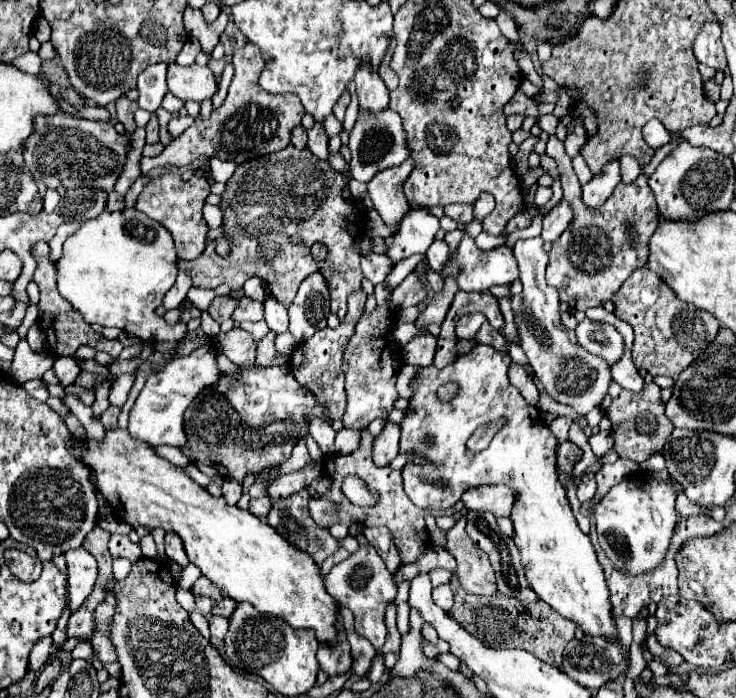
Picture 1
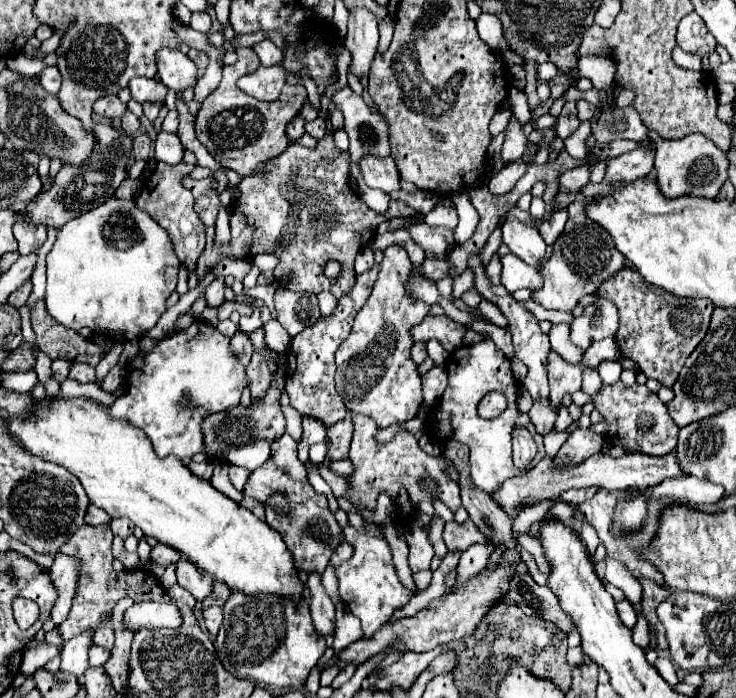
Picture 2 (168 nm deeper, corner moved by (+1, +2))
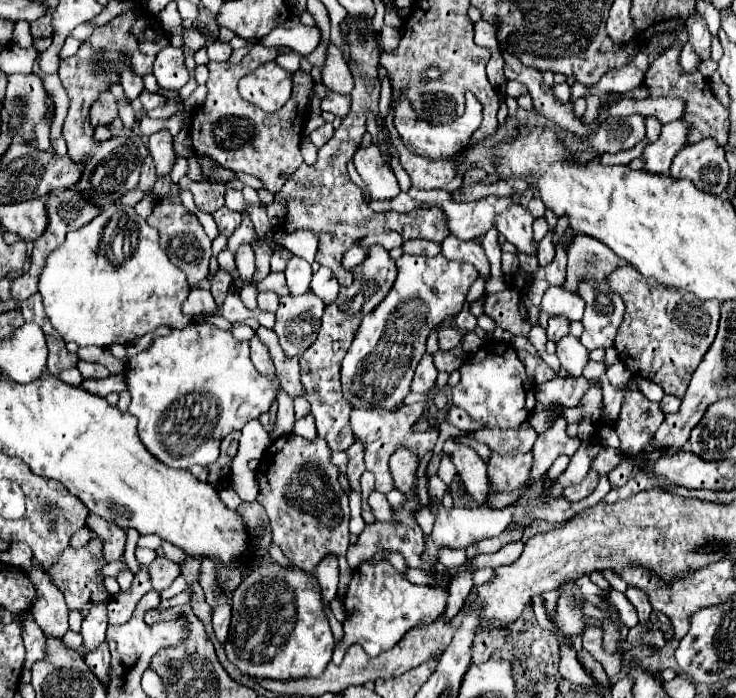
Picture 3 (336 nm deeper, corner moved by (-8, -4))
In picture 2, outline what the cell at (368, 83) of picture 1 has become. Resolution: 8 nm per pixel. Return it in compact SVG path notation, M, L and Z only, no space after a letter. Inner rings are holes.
M351 8L349 10L349 32L345 38L345 48L351 52L351 72L355 76L367 74L377 52L379 32L377 32L377 18L373 12L365 8Z

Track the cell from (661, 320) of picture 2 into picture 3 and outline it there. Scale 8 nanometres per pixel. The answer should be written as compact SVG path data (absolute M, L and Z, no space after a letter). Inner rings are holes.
M624 262L608 278L610 290L622 296L626 314L616 334L614 348L620 362L636 376L656 382L666 394L684 396L688 382L714 342L720 318L720 302L698 300L686 290L662 290L648 278L642 278L634 266Z

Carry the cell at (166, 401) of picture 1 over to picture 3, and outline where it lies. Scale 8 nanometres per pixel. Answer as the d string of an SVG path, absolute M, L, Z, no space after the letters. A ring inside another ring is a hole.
M188 324L182 330L172 330L170 336L156 338L148 350L128 360L126 384L132 396L128 412L138 418L140 440L160 462L182 470L190 470L194 464L214 464L220 456L220 440L270 408L280 384L278 380L268 382L262 378L262 374L252 366L248 350L248 342L234 340L228 330L210 324Z

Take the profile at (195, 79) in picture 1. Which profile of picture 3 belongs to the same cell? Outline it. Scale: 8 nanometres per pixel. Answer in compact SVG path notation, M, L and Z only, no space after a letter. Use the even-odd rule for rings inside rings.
M174 46L160 50L154 62L154 76L162 88L178 92L188 82L188 70L182 50Z

